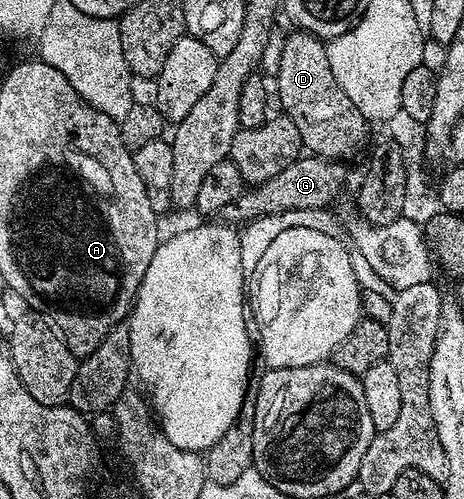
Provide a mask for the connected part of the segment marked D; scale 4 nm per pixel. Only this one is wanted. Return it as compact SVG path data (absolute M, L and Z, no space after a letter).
M292 31L291 37L283 40L279 69L273 73L275 88L279 91L282 115L288 116L301 134L304 149L312 157L347 162L363 148L367 140L368 117L357 107L353 98L341 90L333 70L329 66L327 46L312 32Z

